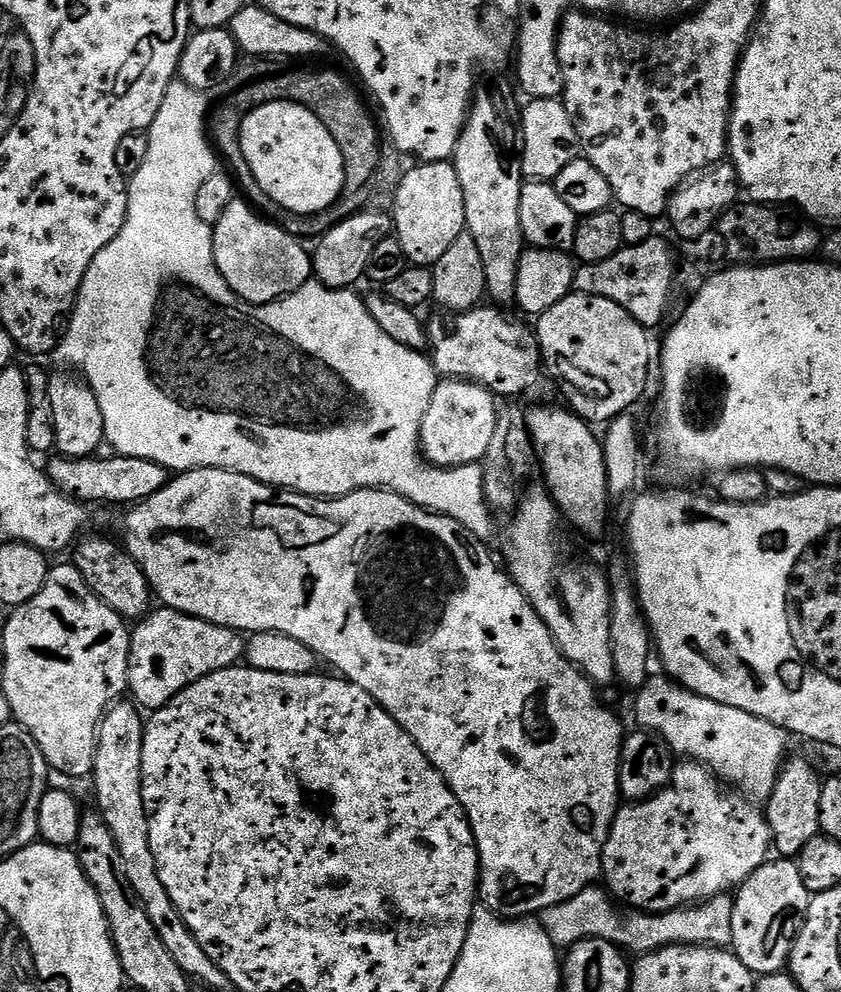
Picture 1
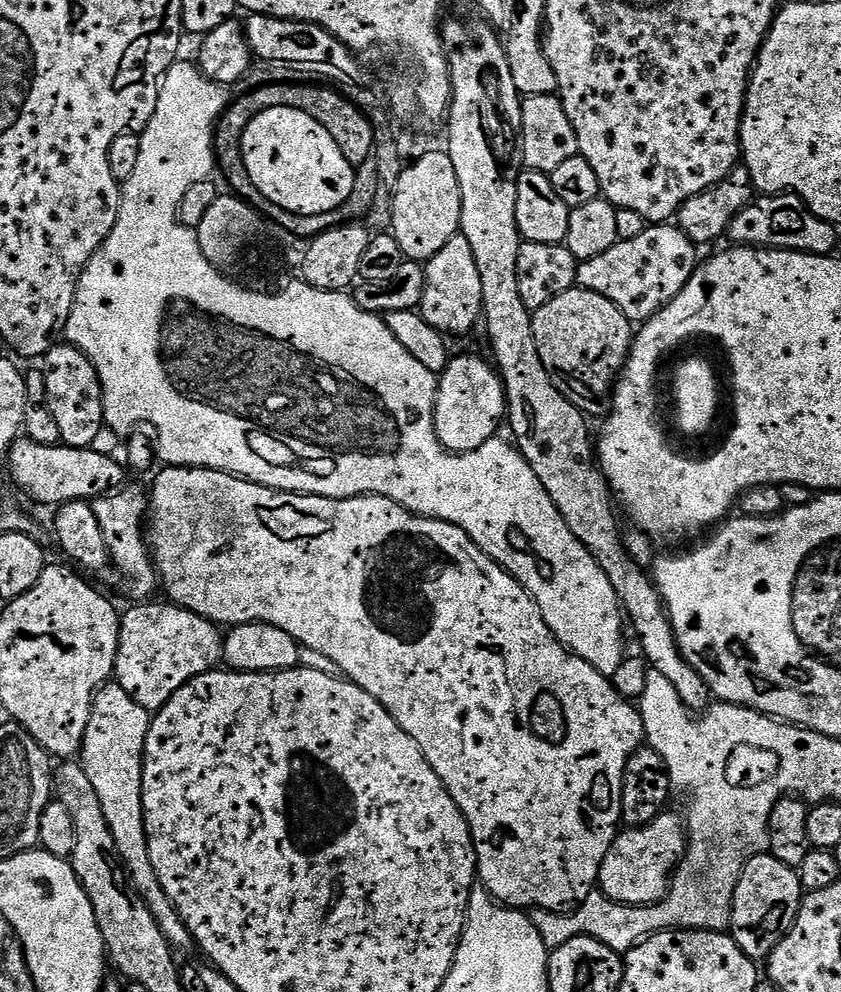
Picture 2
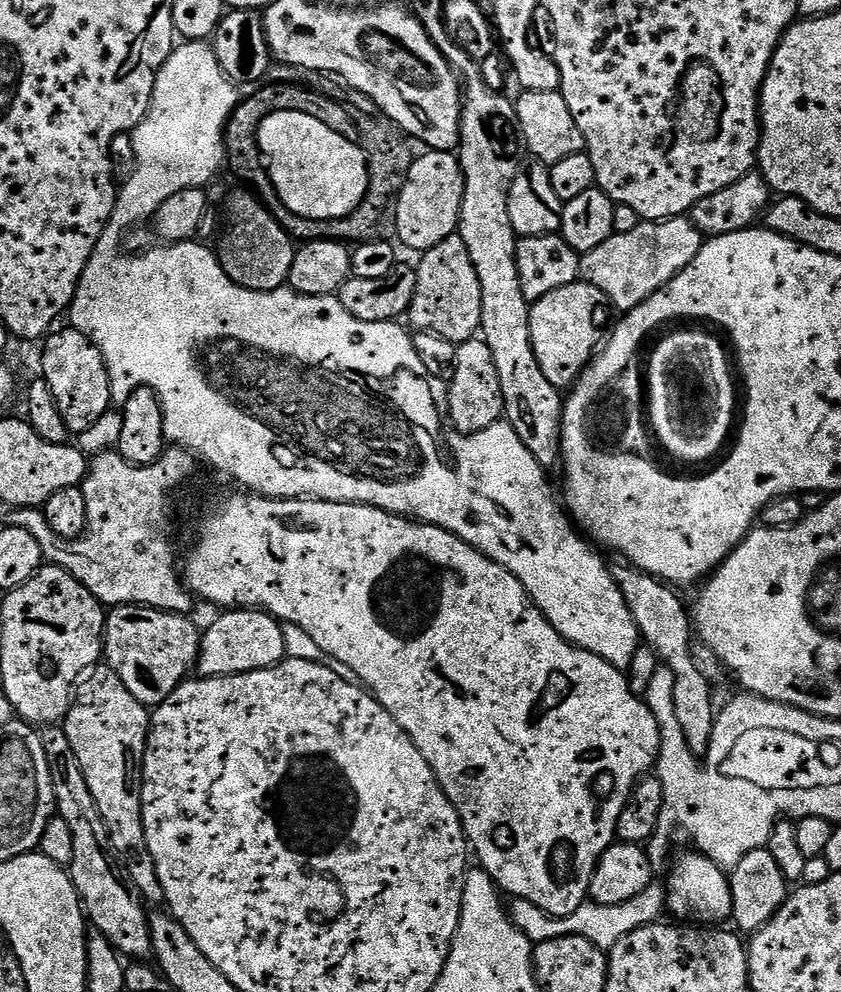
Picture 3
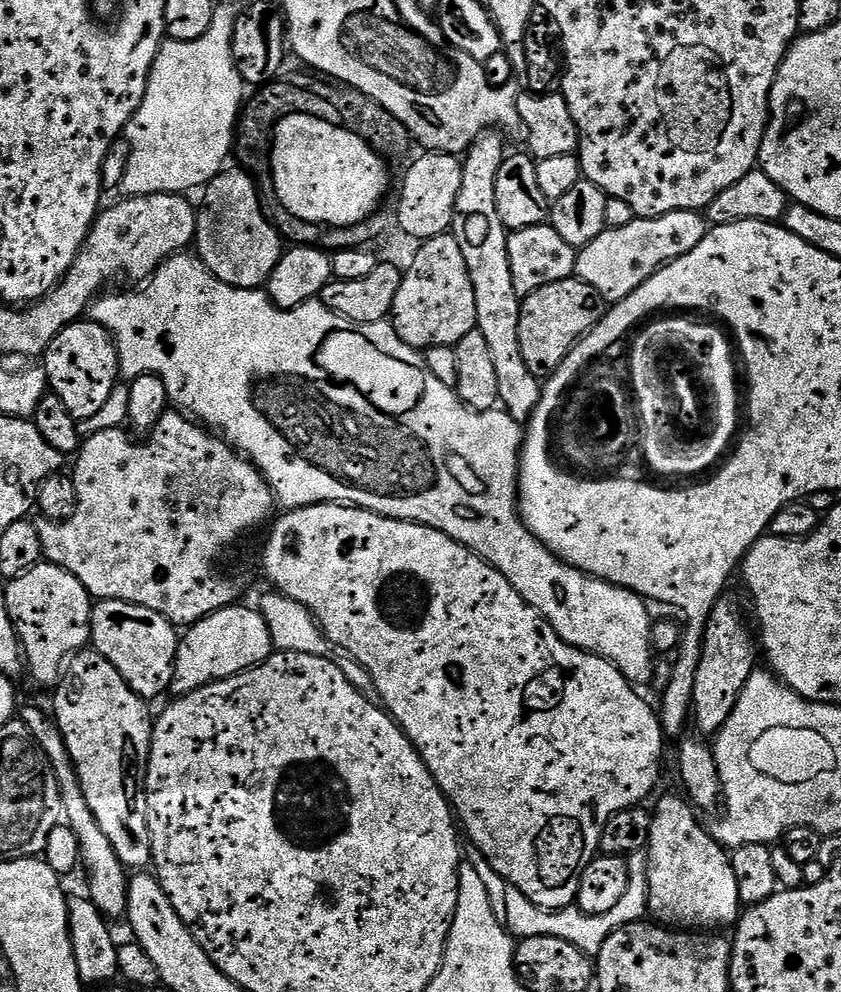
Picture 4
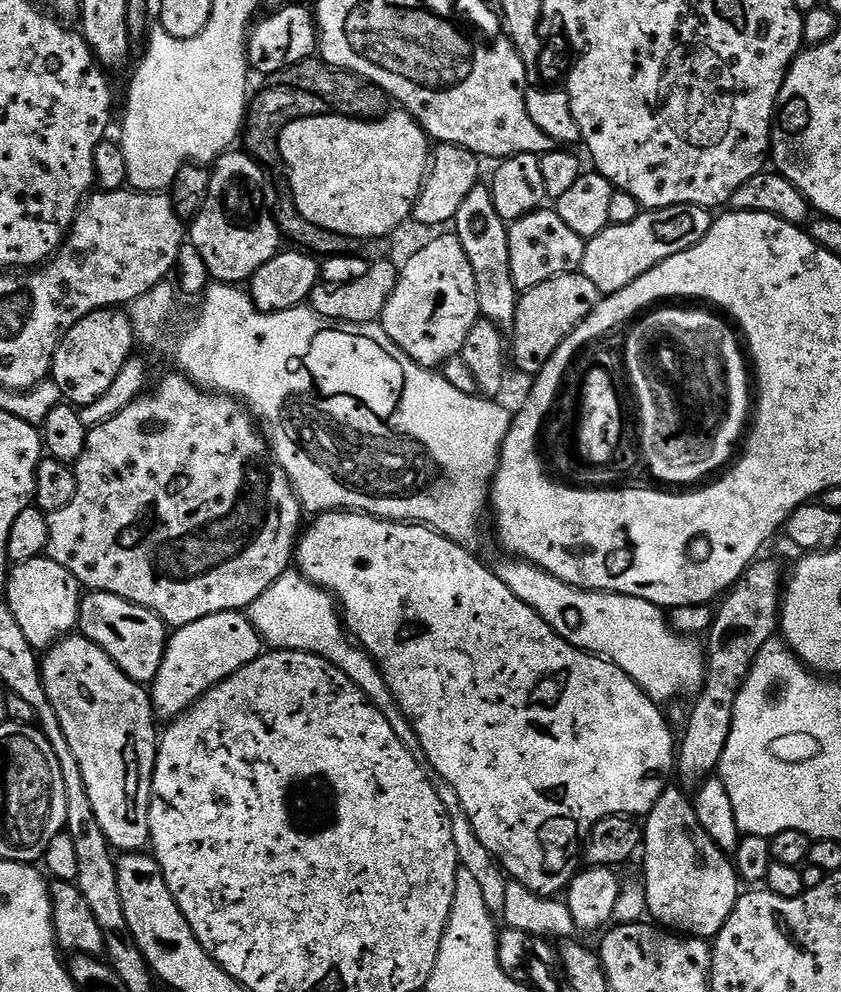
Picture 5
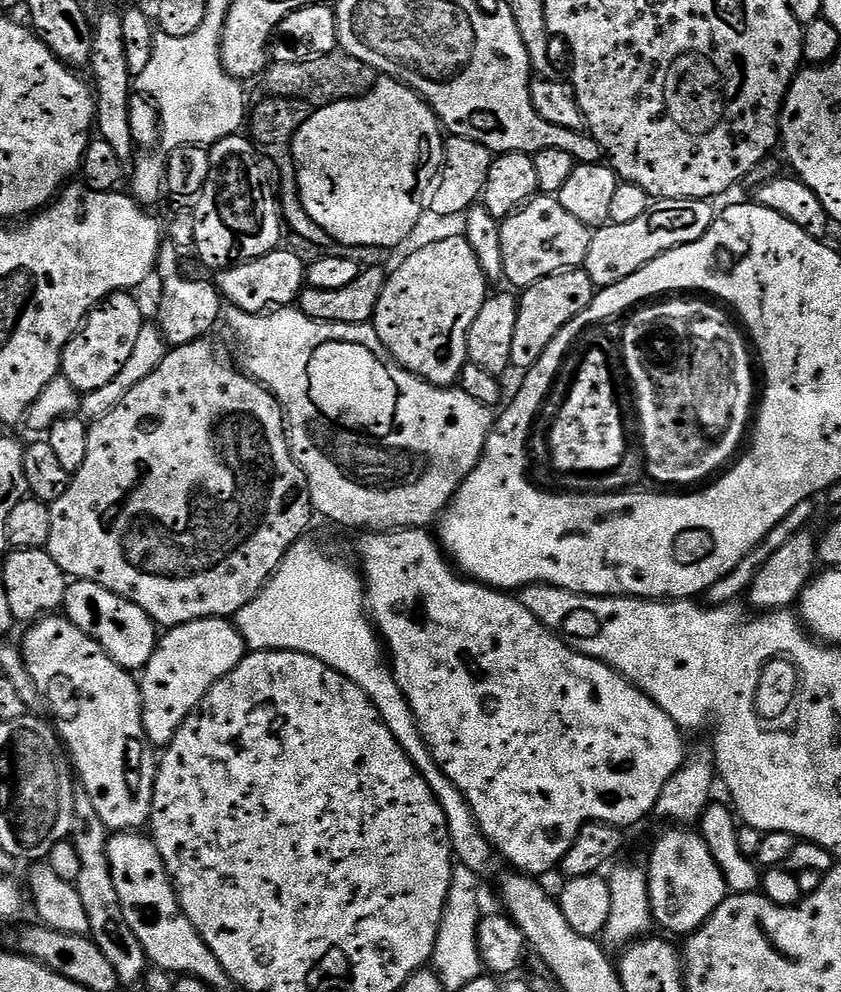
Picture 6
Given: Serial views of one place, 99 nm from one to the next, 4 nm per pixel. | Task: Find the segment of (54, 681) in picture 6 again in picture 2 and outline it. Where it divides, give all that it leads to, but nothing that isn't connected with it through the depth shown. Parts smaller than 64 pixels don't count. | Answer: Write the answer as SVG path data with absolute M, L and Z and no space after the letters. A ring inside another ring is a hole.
M109 682L97 692L92 699L92 713L84 734L84 747L80 749L79 763L84 765L86 778L94 785L98 793L98 802L102 802L102 814L106 814L106 823L110 826L110 834L114 834L114 846L124 868L128 871L128 877L136 887L137 892L146 902L150 914L154 914L154 922L158 922L158 930L167 938L173 949L193 947L194 941L190 930L182 922L178 910L170 902L166 890L162 890L162 882L158 882L158 874L154 874L154 862L150 862L150 850L146 838L146 826L144 825L144 747L148 737L148 725L150 714L122 686L115 682Z

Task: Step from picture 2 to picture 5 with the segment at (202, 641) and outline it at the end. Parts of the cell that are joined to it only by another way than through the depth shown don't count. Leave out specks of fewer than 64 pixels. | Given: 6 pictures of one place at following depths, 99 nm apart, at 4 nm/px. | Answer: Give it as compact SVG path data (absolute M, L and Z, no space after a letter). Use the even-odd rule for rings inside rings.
M89 591L80 602L78 628L84 637L94 641L131 680L145 686L151 685L152 680L158 674L158 666L162 666L166 643L166 625L150 609L132 604L126 598L118 598L114 594Z

